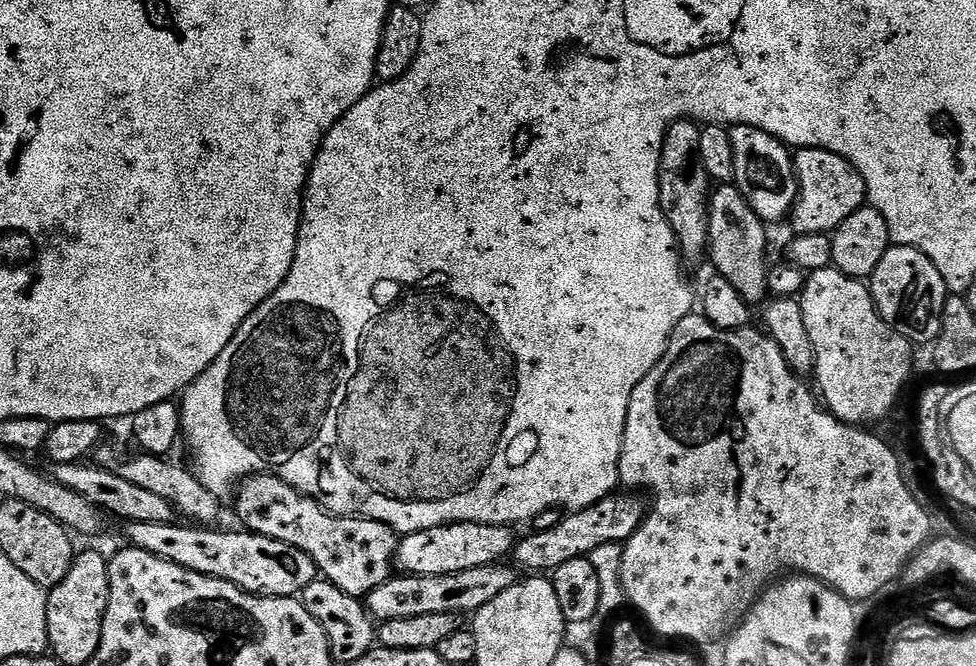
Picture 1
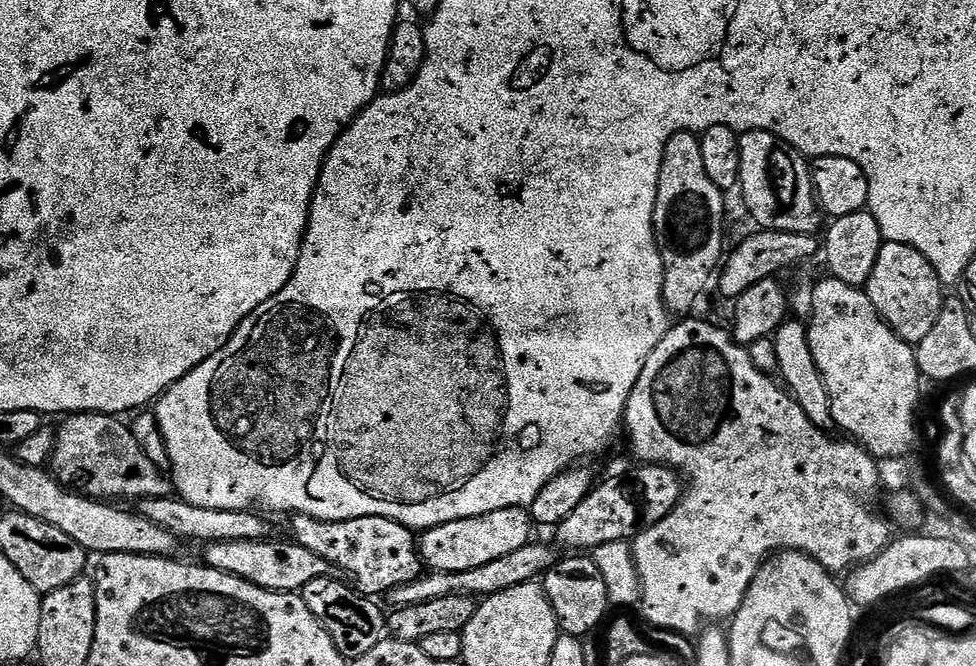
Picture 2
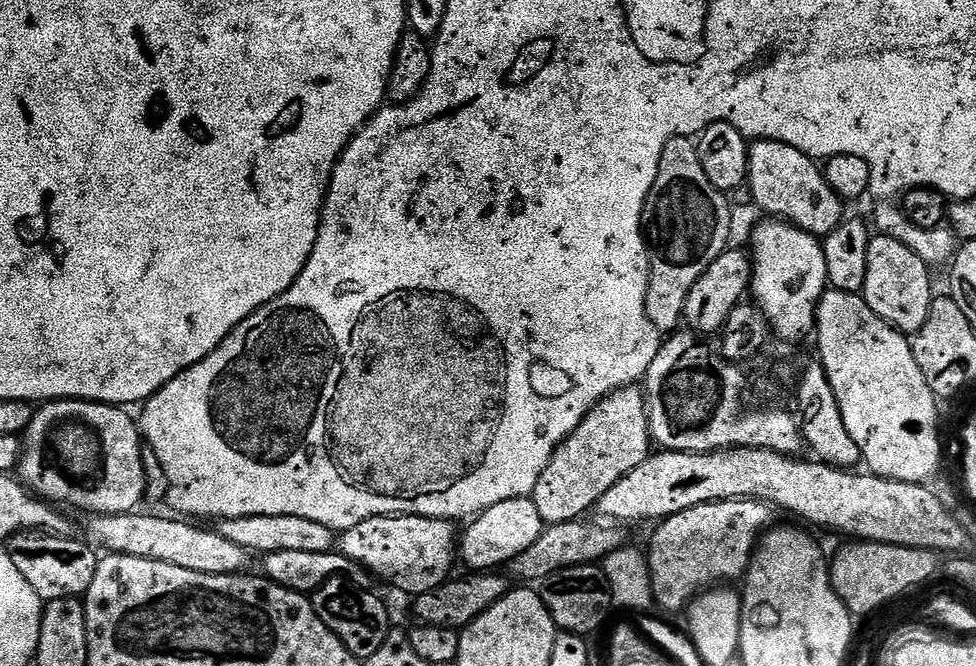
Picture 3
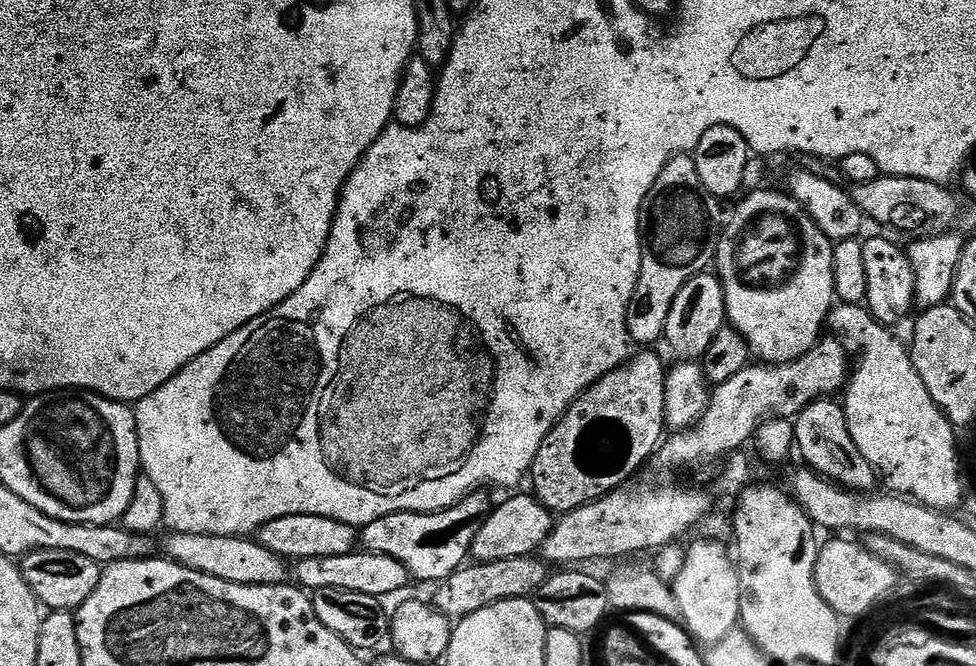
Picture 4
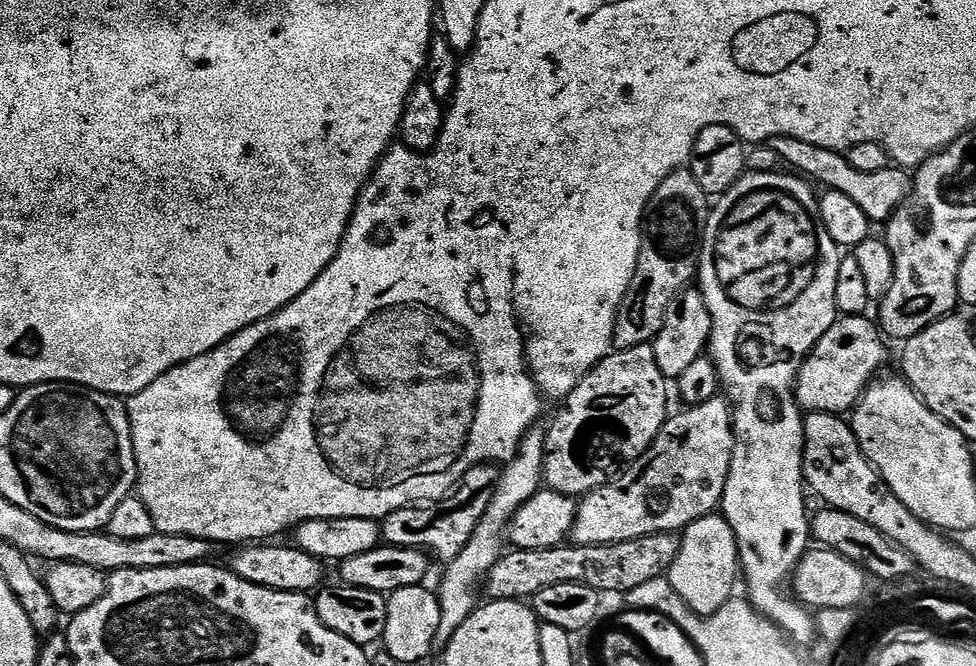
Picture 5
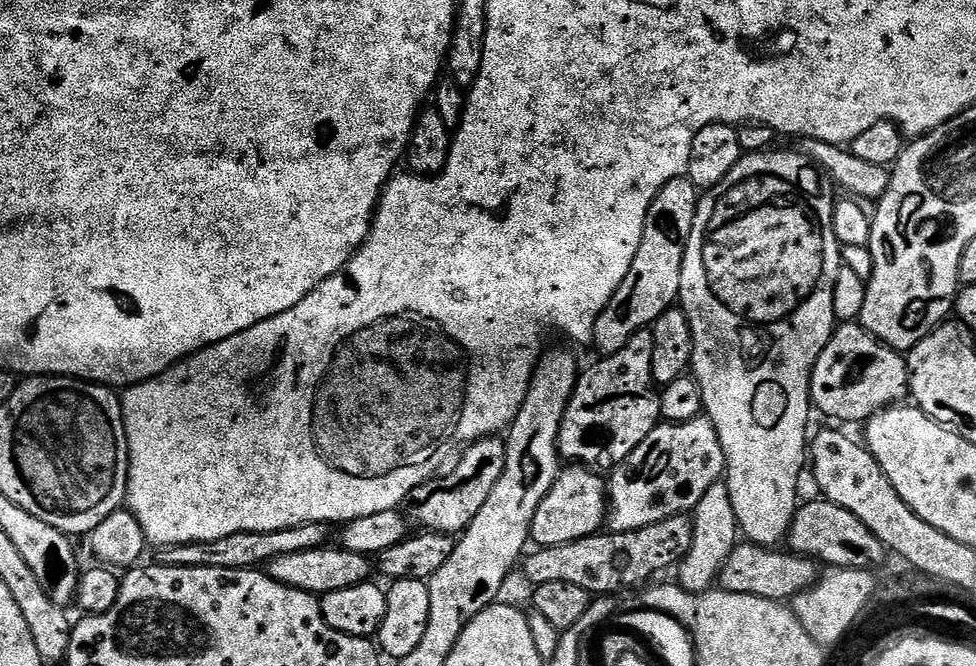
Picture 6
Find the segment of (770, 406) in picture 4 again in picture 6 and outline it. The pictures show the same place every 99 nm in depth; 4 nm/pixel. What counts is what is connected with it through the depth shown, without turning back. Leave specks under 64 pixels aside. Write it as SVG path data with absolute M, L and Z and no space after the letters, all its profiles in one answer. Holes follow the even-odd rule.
M844 322L833 332L830 342L822 350L818 362L812 367L812 403L817 413L841 420L844 424L860 424L872 419L878 412L899 405L909 399L908 362L896 349L875 340L856 322ZM697 418L681 424L661 422L644 439L642 446L638 446L638 450L630 454L630 458L611 469L606 480L609 502L607 527L613 532L637 532L646 526L654 526L654 522L666 522L666 518L691 513L698 502L702 501L706 490L720 482L725 472L722 442L718 442L718 434L707 418Z

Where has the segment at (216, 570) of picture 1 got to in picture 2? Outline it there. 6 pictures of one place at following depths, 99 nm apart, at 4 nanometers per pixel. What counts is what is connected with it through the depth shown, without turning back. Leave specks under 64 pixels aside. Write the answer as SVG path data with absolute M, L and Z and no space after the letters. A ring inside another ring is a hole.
M277 538L267 540L235 540L234 542L218 542L209 544L203 549L203 563L207 567L225 572L231 576L242 578L259 588L275 592L303 593L304 587L314 578L333 575L332 565L327 564L318 554L306 550L295 542L283 544Z

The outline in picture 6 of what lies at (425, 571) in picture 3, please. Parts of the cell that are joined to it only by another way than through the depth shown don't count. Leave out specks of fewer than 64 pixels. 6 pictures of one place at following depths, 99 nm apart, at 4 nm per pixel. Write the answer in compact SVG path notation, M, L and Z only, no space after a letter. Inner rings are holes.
M499 435L475 440L459 453L451 468L452 473L449 476L441 475L439 478L427 480L408 495L402 511L409 525L417 524L417 529L430 532L463 533L470 526L470 522L474 522L474 514L482 510L486 498L490 498L490 490L494 490L498 478L502 478L506 470L506 443Z

